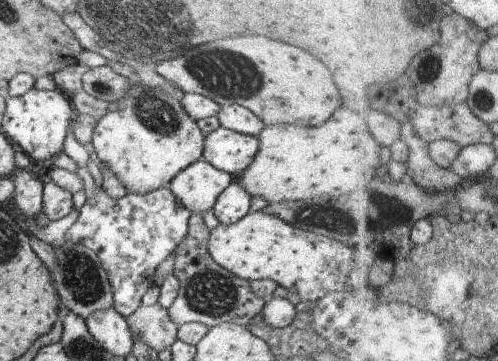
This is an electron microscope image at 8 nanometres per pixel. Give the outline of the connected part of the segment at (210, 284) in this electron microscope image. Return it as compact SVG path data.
M191 214L186 237L175 249L173 274L179 279L179 292L168 309L169 316L177 326L190 322L200 322L209 328L222 322L247 326L263 310L266 301L251 290L249 281L236 277L212 259L209 252L210 230L202 218L200 214Z

